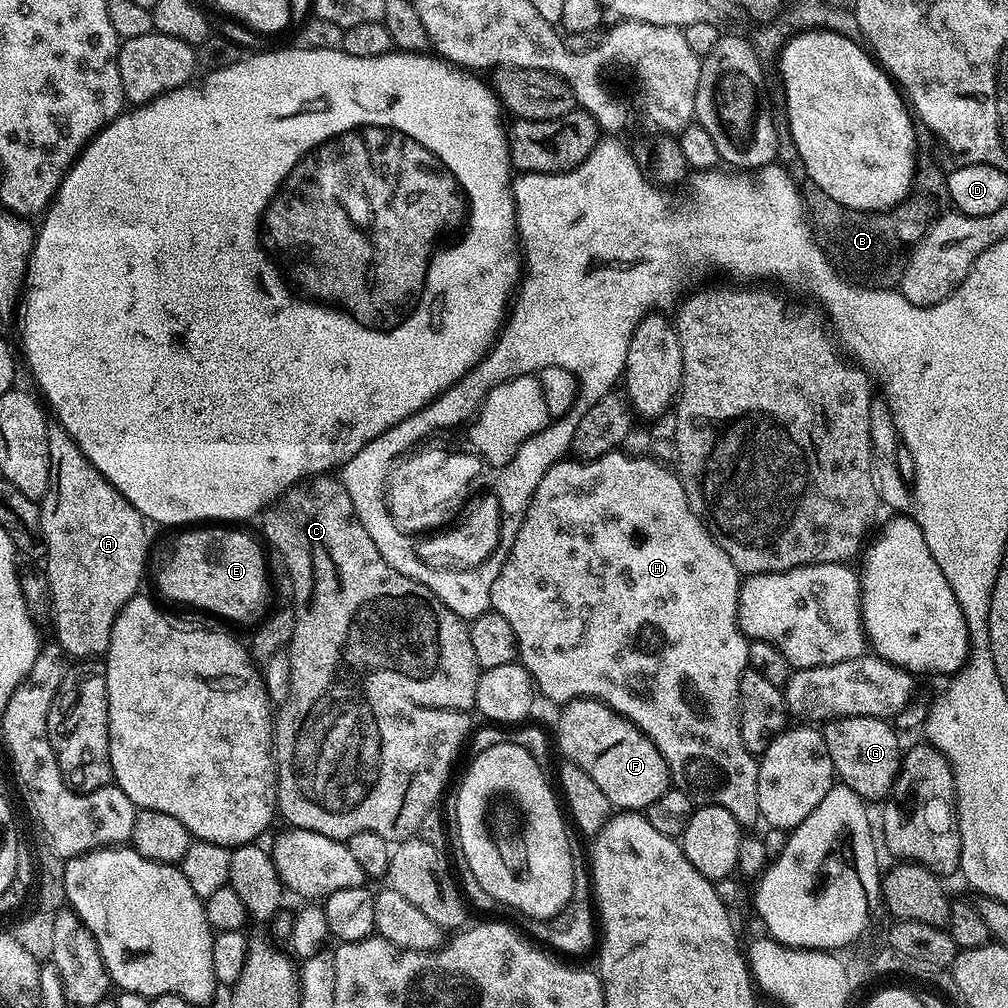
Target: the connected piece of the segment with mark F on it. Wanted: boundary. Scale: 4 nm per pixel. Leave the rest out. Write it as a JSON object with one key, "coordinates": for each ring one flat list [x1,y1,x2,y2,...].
{"coordinates":[[581,698,567,701,560,712,560,721,556,724,556,740,565,752,567,759,578,765,590,778,594,778,602,794,612,803,616,810,646,810,654,798,668,791,671,776,668,764,661,752,636,724,625,718,620,712,593,698]]}

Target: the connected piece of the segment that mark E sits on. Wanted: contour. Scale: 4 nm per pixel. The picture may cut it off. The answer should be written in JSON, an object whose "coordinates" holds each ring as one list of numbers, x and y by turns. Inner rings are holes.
{"coordinates":[[192,526,181,531,184,533,173,542,172,549,156,576,156,584,160,587,161,594,176,604,189,604,192,608,213,612,214,615,221,616,224,620,233,620,236,624,259,621,265,611,264,603,268,600,268,568,264,565,261,541,256,541,254,537,247,536,236,528,239,527]]}

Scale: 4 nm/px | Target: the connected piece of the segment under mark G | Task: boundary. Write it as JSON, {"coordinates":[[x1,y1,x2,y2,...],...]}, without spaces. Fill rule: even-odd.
{"coordinates":[[843,716,841,720,827,721,822,728,833,773,839,783,854,790,866,802,883,801,900,773,902,747,895,730,888,724,891,723,887,719,878,716]]}

